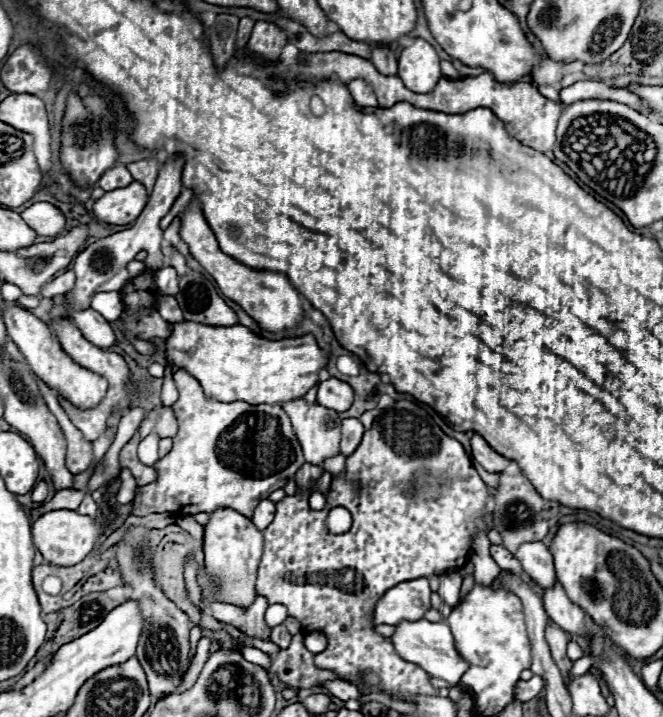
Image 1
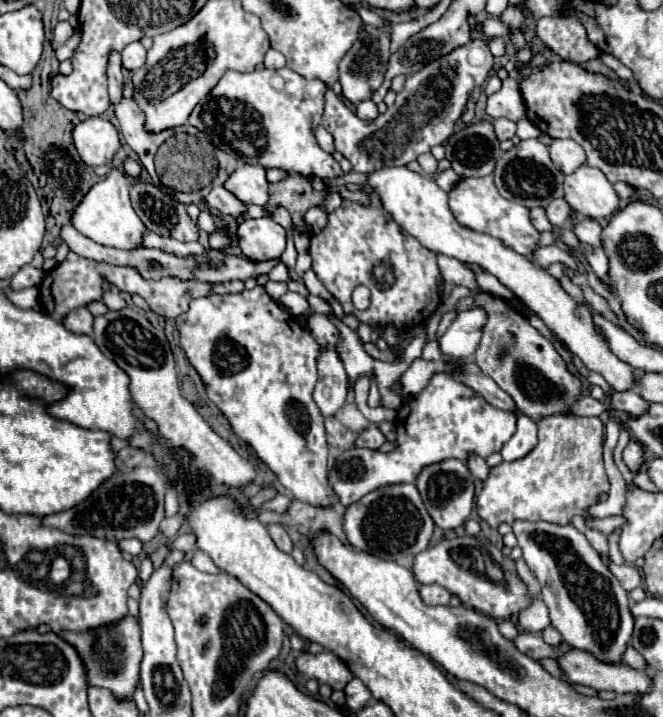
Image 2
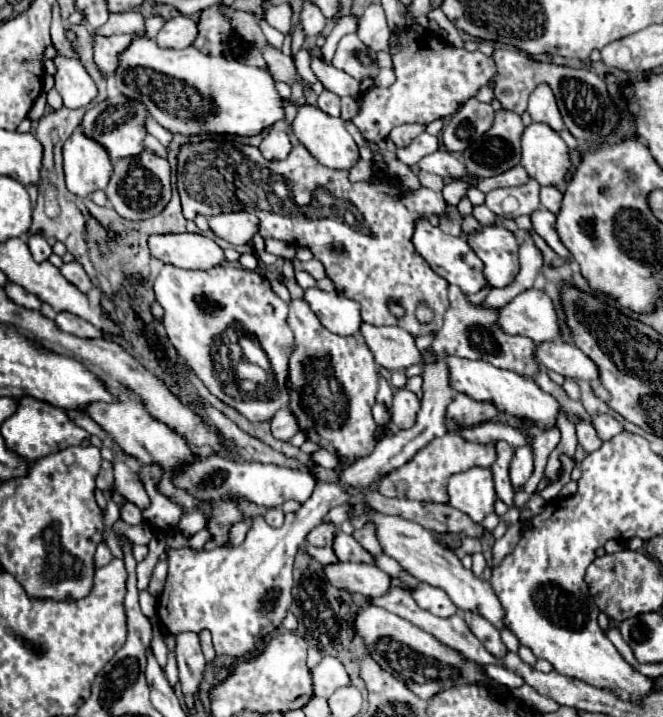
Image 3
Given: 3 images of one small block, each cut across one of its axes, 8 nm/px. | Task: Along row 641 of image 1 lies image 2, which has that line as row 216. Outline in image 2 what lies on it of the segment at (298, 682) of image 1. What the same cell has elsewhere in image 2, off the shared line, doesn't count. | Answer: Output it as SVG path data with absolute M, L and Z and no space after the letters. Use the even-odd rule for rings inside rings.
M290 174L286 180L278 184L270 184L270 200L272 208L284 206L292 214L292 224L304 226L304 214L312 206L320 206L326 192L316 192L306 178L300 174Z

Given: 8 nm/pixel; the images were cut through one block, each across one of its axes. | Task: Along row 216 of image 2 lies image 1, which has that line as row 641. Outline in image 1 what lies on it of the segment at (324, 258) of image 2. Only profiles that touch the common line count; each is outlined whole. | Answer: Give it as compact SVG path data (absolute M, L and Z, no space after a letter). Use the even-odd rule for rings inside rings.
M398 400L376 416L372 428L364 432L360 446L346 460L346 472L332 480L322 510L310 510L308 498L302 492L286 496L276 504L274 522L264 532L256 594L266 596L268 604L284 604L288 616L300 622L302 632L324 634L328 638L328 648L314 656L314 664L352 680L362 694L374 692L374 688L362 678L366 672L372 672L378 676L378 688L388 694L400 694L402 698L414 698L418 694L438 696L438 688L430 684L432 676L418 664L402 660L392 640L376 634L374 608L386 590L400 582L418 576L428 578L446 572L446 568L464 566L470 548L478 538L476 518L484 518L486 532L492 530L492 512L486 508L490 496L490 488L474 470L462 444L446 436L426 410L414 402ZM336 506L348 508L354 518L352 528L344 534L328 534L324 528L328 512Z

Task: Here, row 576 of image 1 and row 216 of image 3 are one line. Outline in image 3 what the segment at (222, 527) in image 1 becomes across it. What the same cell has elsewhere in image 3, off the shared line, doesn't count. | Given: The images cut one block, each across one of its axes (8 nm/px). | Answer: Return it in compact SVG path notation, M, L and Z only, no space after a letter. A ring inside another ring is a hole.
M228 212L228 214L218 214L208 218L212 232L234 244L242 246L252 240L252 236L258 232L258 218L252 212Z

